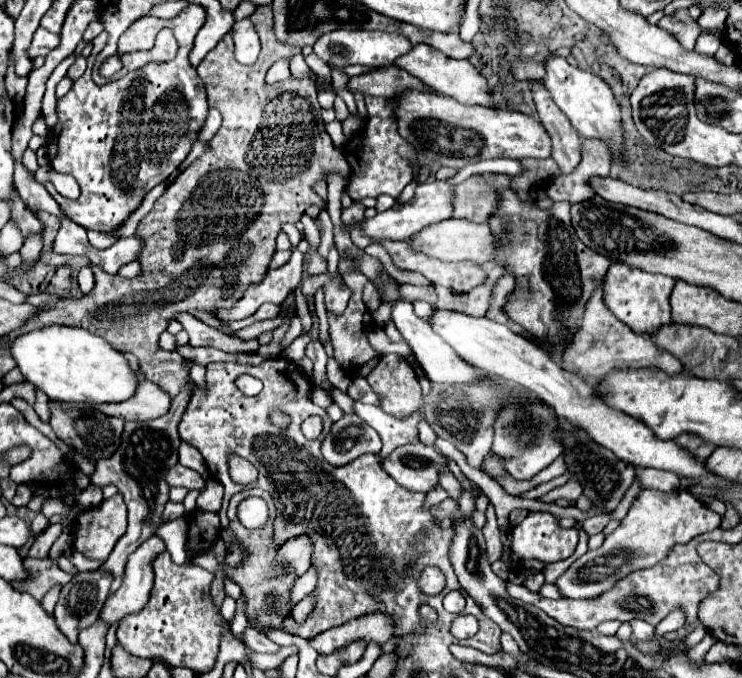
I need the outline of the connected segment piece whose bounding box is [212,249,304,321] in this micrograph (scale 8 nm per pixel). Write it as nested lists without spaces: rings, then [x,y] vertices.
[[[292,249],[292,257],[280,269],[270,269],[260,283],[248,285],[242,293],[240,301],[236,301],[230,309],[218,309],[212,315],[220,321],[234,321],[250,317],[258,311],[258,307],[266,301],[282,303],[292,289],[298,287],[302,279],[302,266],[304,255],[298,249]]]

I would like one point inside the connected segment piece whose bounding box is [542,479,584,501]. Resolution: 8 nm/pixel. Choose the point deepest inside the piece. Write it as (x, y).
(572, 490)

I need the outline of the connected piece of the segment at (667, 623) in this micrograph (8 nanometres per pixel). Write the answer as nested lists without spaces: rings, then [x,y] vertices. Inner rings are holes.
[[[674,609],[674,611],[656,627],[656,631],[658,631],[658,635],[664,635],[664,633],[668,633],[668,631],[678,631],[678,629],[684,627],[684,623],[686,623],[686,613],[684,613],[684,609]]]

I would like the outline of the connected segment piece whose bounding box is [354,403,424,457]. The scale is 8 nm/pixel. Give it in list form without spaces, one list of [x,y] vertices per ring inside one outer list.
[[[354,403],[354,413],[360,415],[360,419],[364,423],[374,427],[378,431],[378,435],[384,439],[384,447],[380,451],[380,457],[388,455],[398,445],[418,443],[418,423],[424,419],[422,409],[414,411],[412,417],[400,419],[400,417],[394,417],[394,415],[378,409],[376,405]]]

